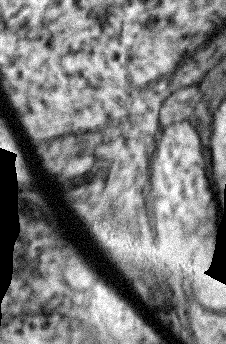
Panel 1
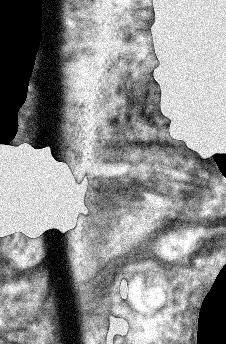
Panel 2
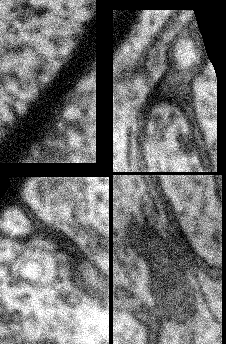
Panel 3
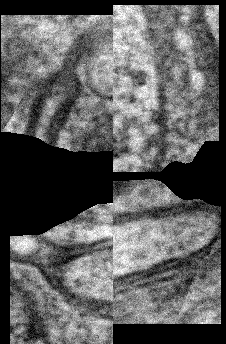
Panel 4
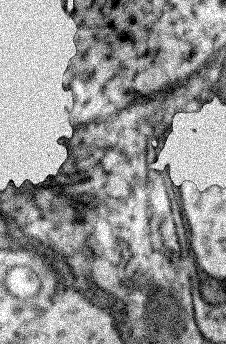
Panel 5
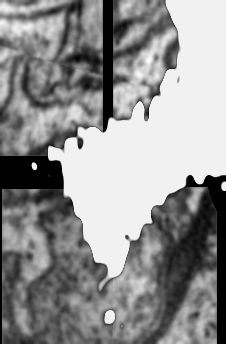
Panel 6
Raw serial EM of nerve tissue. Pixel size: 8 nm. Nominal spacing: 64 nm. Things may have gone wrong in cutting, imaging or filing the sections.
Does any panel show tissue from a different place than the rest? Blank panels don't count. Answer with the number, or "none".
6

